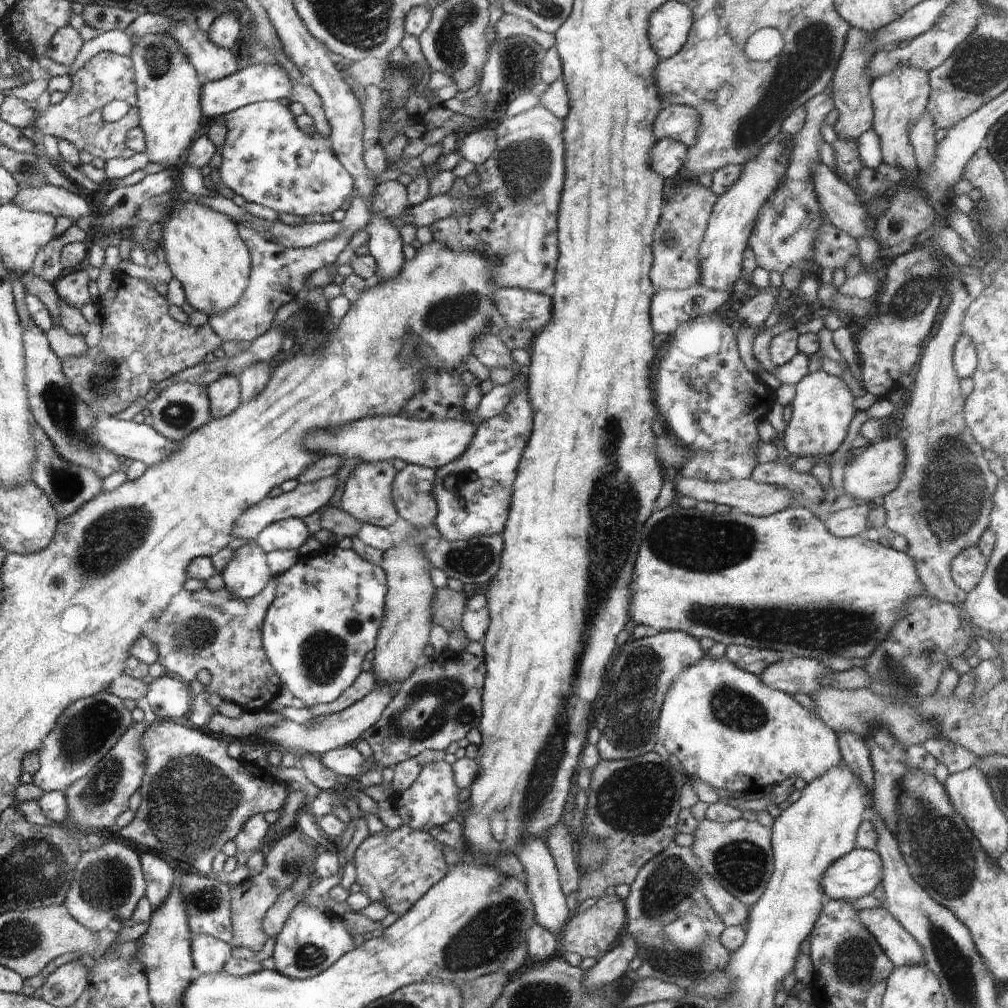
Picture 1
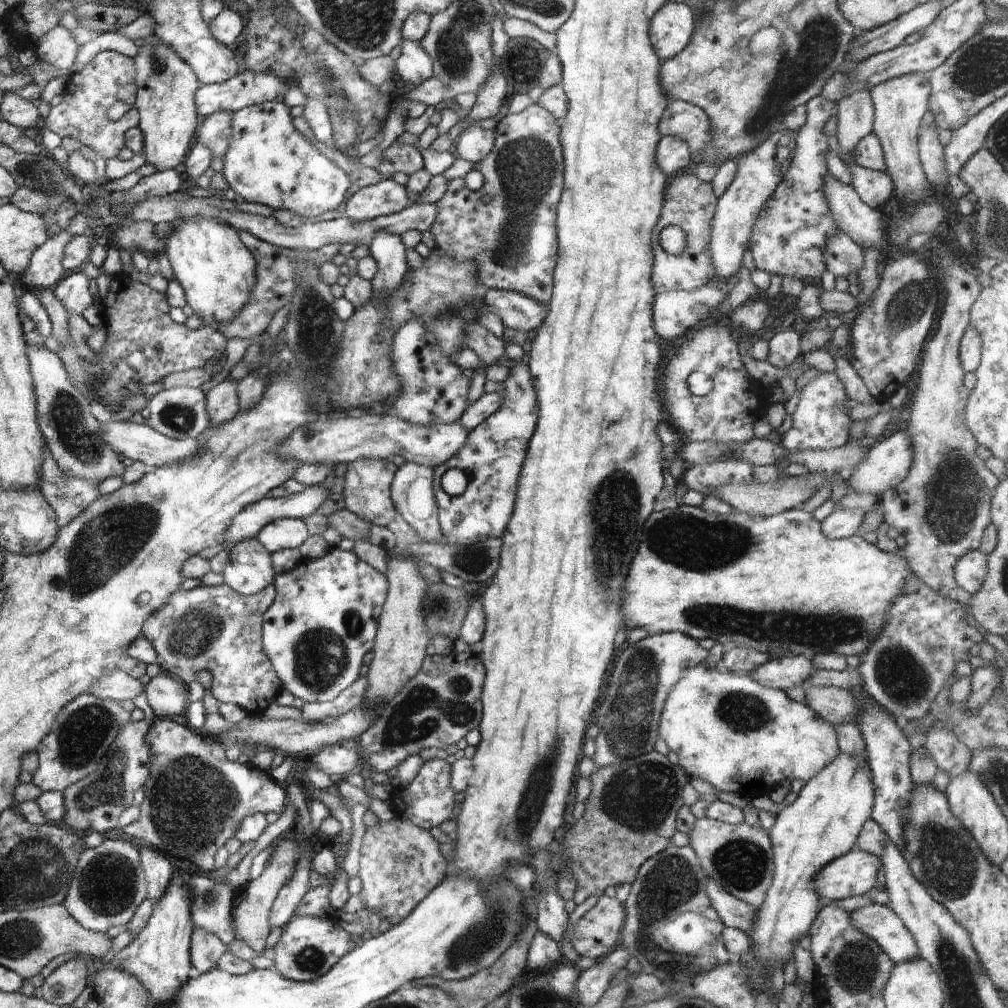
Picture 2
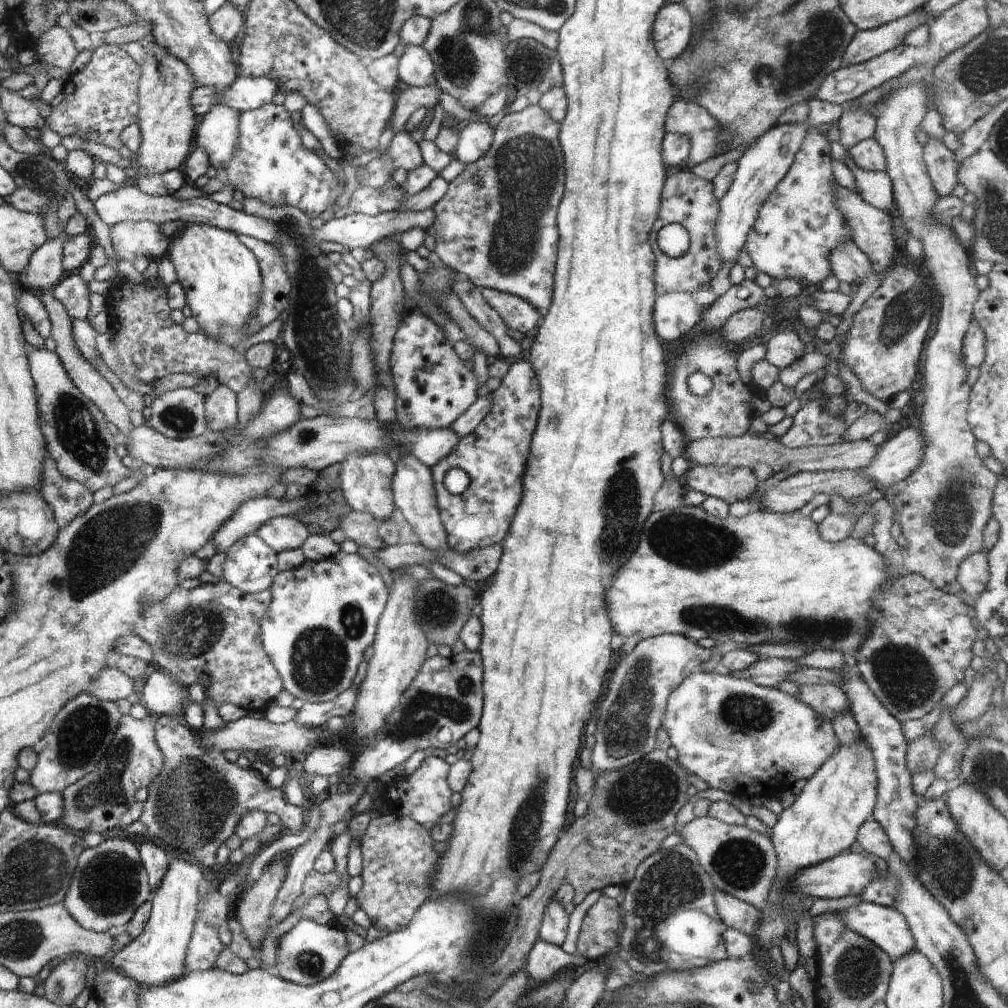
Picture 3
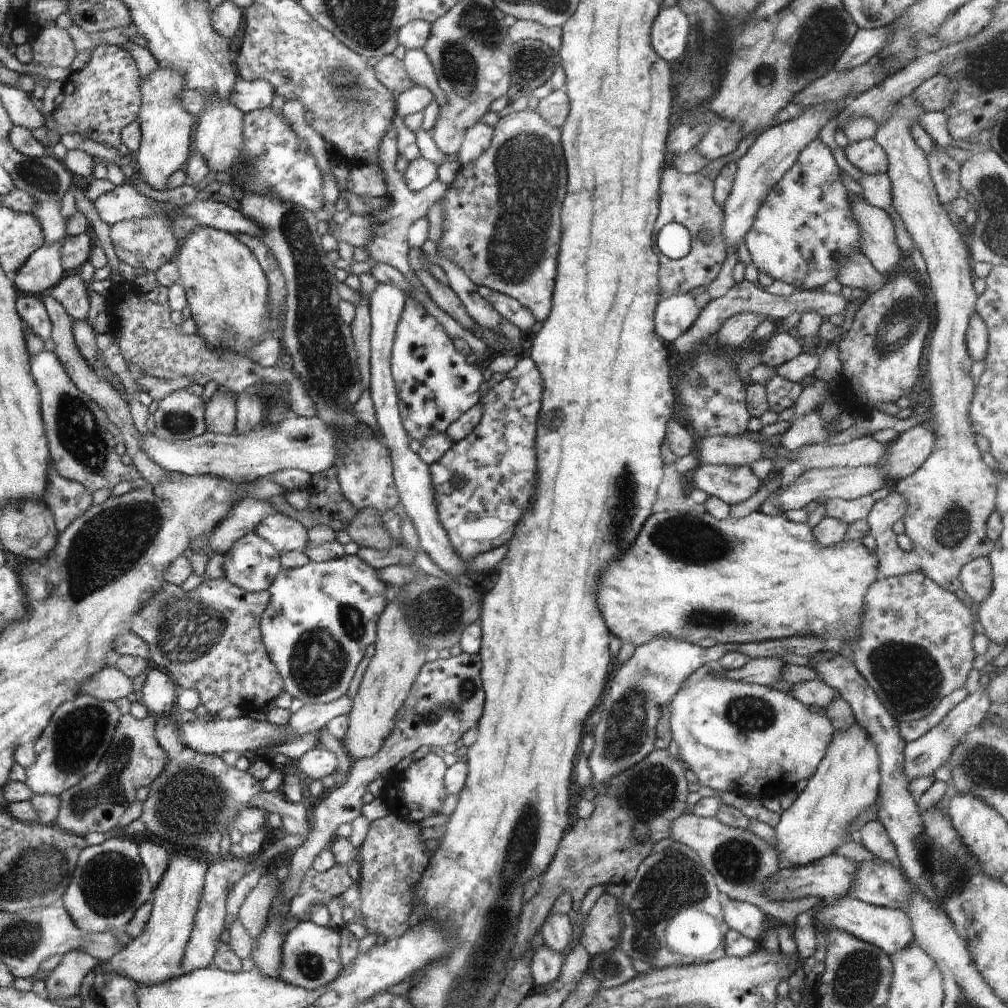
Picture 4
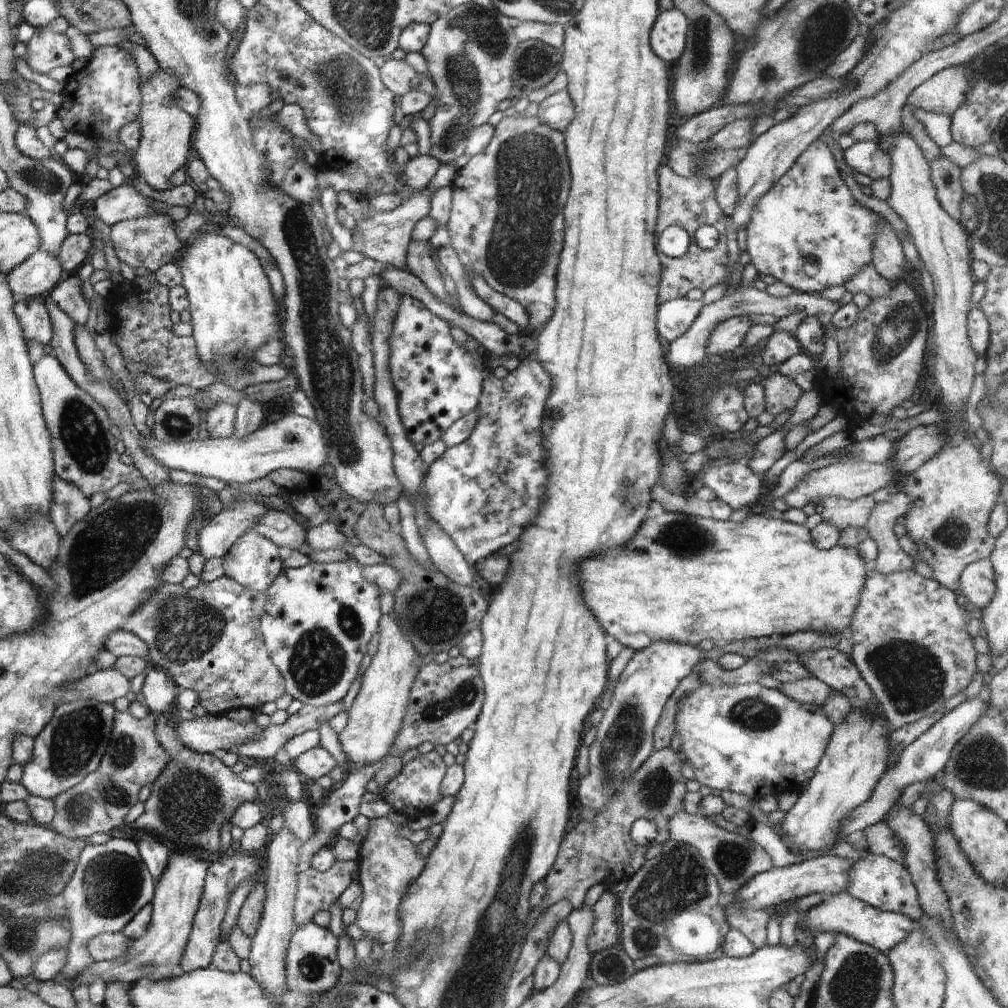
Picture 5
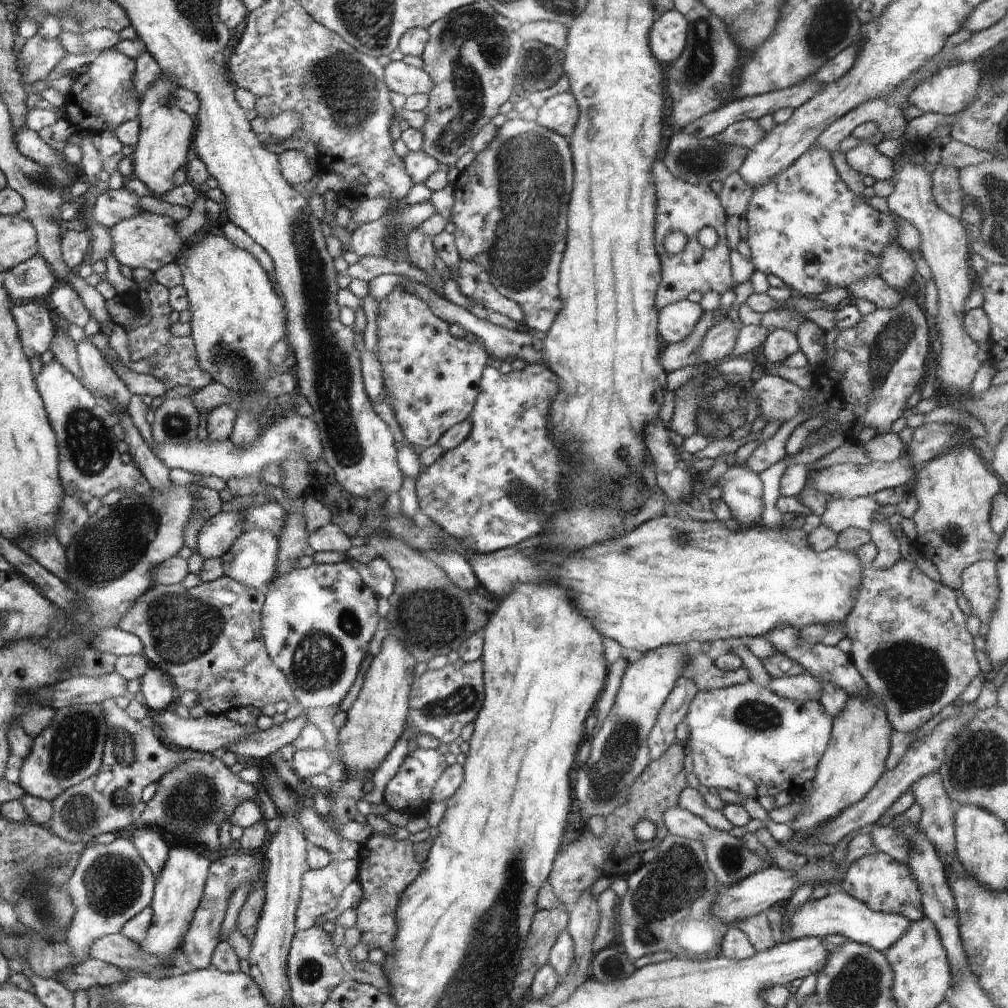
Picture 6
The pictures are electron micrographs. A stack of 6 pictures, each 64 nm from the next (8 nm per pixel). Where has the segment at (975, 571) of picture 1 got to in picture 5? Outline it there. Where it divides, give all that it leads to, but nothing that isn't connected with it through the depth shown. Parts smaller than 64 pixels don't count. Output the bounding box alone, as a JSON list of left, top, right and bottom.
[960,559,996,610]

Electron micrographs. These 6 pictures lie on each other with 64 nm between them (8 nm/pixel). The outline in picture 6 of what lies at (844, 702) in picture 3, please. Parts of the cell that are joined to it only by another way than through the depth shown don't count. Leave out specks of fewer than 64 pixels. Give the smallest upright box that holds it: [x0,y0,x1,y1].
[765,672,822,703]

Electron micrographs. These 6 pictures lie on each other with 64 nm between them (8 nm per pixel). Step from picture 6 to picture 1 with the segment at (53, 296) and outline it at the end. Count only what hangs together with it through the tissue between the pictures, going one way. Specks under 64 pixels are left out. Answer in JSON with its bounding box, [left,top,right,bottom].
[53,265,91,309]

